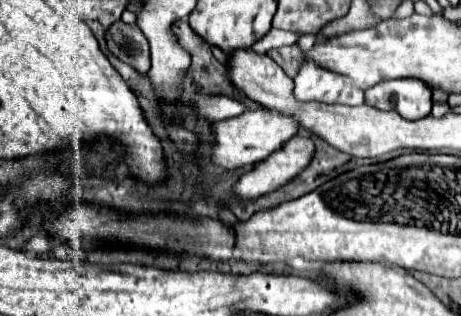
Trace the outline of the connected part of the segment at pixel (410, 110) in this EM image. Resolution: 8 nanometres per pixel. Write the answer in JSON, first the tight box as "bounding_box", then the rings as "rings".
{"bounding_box":[366,79,432,121],"rings":[[[388,79],[366,91],[366,103],[382,111],[394,109],[414,121],[432,111],[432,89],[420,79]]]}

